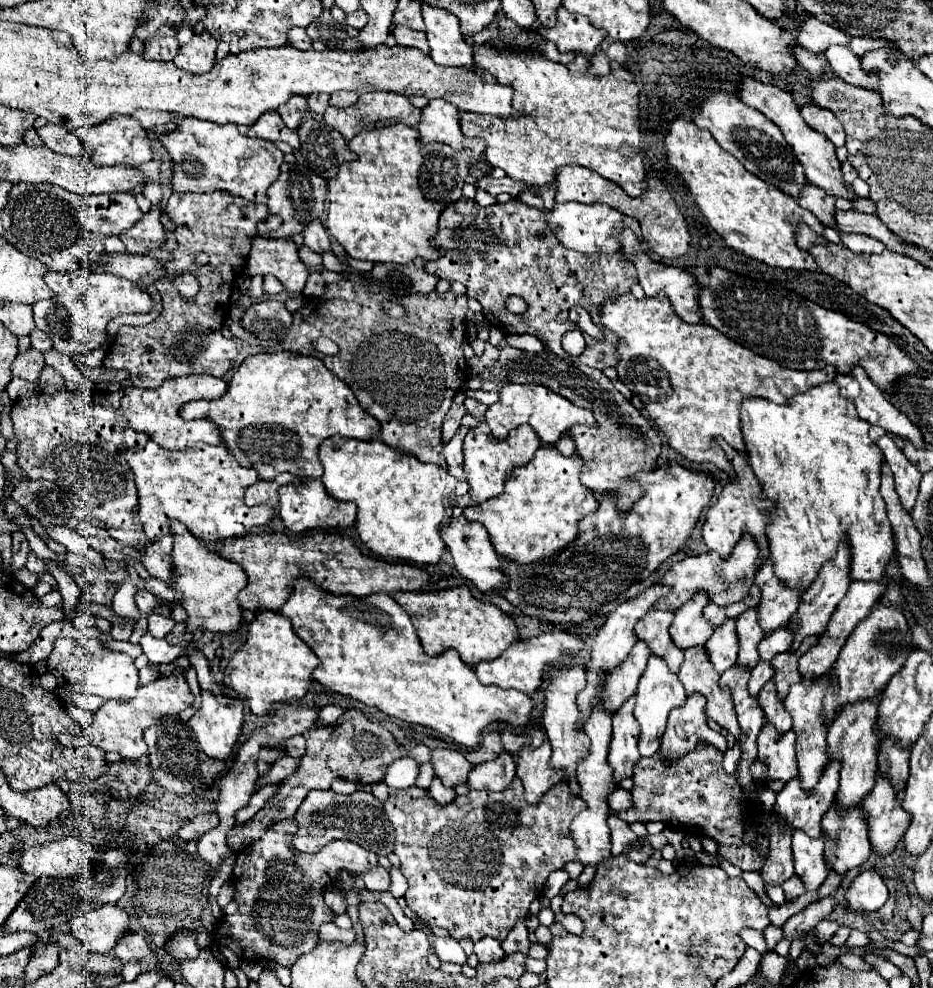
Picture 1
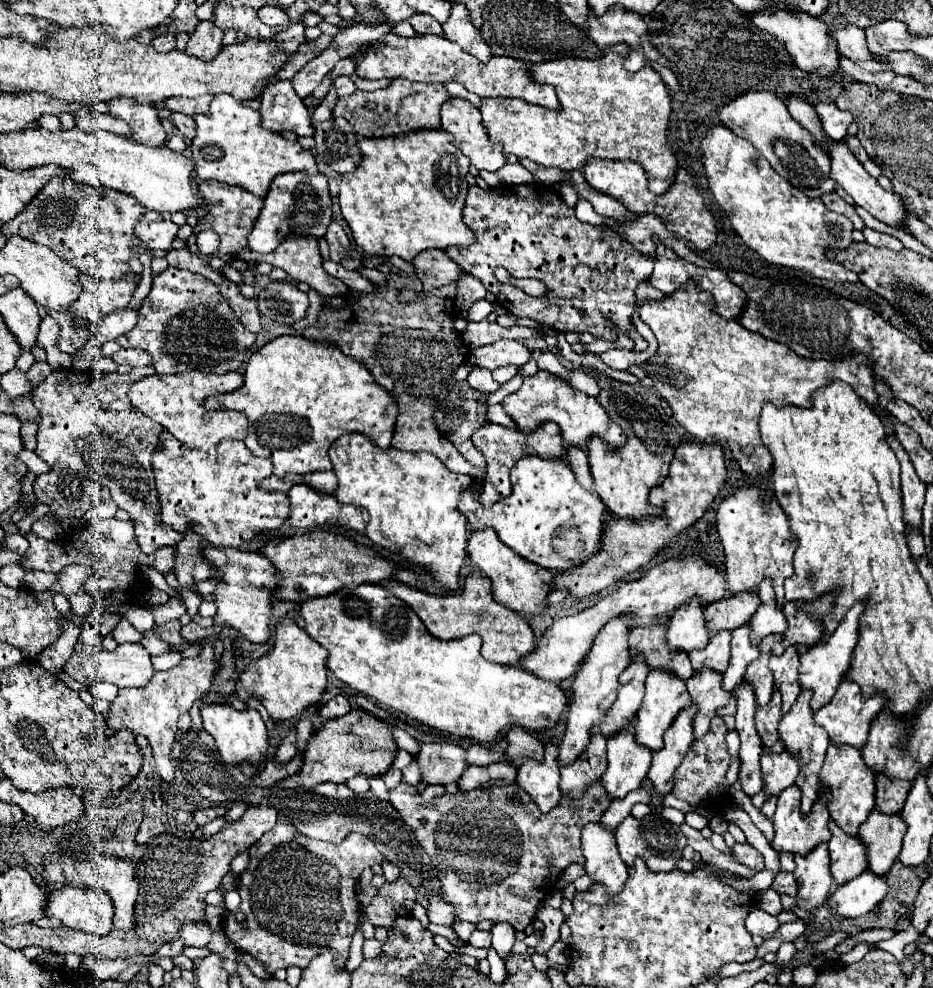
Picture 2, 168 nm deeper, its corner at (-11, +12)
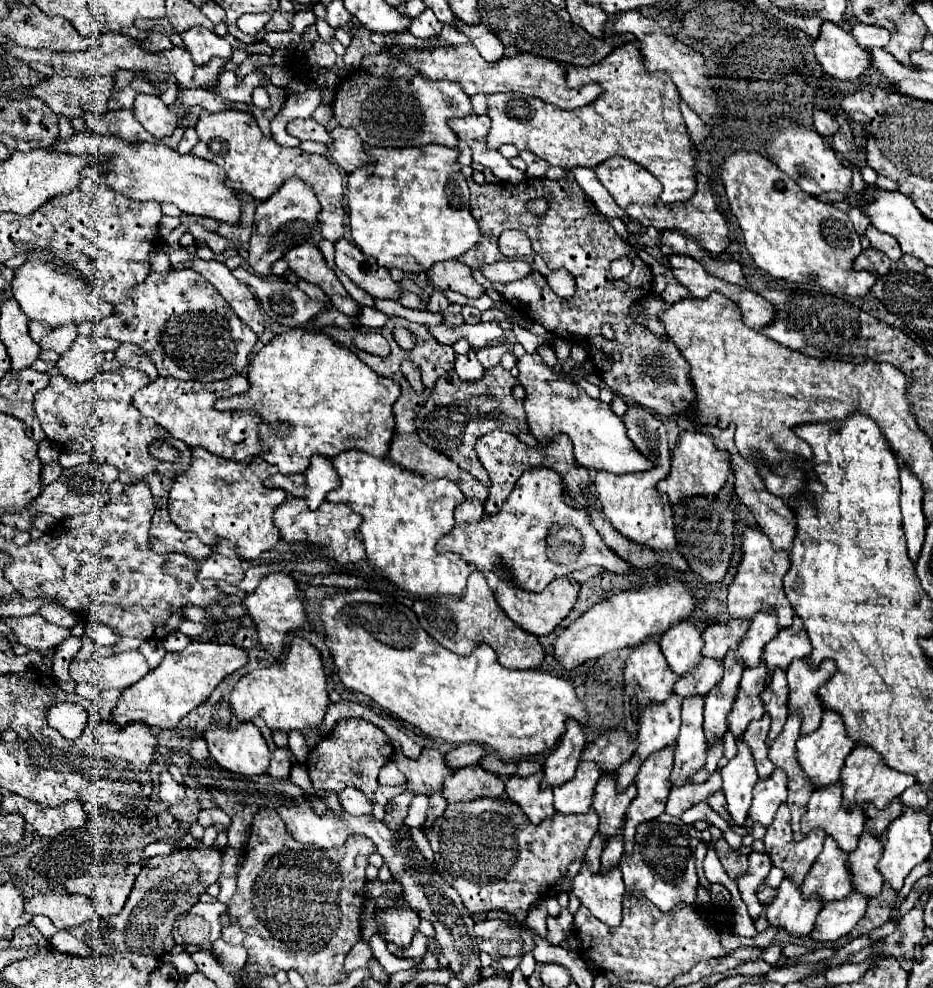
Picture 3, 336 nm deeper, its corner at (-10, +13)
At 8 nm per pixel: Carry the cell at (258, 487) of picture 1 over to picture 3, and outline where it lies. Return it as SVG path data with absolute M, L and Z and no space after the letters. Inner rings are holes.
M312 456L308 470L302 474L274 474L268 480L264 480L264 486L268 488L282 488L292 496L304 496L310 510L316 510L324 502L326 494L336 490L338 484L340 478L334 472L330 458L324 456Z

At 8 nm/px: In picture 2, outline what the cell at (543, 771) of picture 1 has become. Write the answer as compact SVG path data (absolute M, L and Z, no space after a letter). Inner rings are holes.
M555 745L545 747L543 763L539 763L539 761L523 761L523 765L517 771L517 779L515 779L515 783L521 789L525 789L525 793L539 807L541 813L549 813L559 803L561 791L557 789L557 781L559 781L559 765L557 765L557 747Z

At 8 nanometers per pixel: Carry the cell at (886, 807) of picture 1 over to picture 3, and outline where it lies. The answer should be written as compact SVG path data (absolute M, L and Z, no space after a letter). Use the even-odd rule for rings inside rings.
M864 830L860 834L860 840L856 848L850 852L850 870L852 870L852 882L854 888L860 890L866 896L878 896L884 878L880 872L876 872L876 864L884 852L884 842L880 836Z

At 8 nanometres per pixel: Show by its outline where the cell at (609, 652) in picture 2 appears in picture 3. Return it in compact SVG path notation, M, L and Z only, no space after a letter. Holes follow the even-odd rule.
M570 718L566 722L566 732L560 738L560 744L554 748L554 752L544 762L544 786L564 784L574 778L584 744L586 744L584 726Z

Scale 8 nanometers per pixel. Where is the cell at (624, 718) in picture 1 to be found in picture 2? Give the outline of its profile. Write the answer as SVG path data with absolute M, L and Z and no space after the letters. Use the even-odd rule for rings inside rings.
M633 723L627 725L621 733L617 733L615 737L611 737L607 741L607 771L601 777L601 785L605 787L609 799L621 799L625 797L629 791L639 789L643 779L647 777L647 769L651 765L651 751L645 751L641 745L635 743L633 737Z

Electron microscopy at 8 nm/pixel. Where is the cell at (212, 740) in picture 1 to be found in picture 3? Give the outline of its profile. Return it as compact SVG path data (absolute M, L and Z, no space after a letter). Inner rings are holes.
M240 722L240 726L232 728L232 726L218 726L218 724L210 724L208 730L204 732L206 744L208 744L208 752L210 756L226 770L242 774L242 776L256 776L256 774L264 774L268 770L268 762L270 762L270 748L264 740L264 736L260 734L260 730L252 724L252 722Z

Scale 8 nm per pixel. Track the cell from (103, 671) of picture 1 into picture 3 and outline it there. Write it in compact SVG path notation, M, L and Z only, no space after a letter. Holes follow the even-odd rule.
M138 650L120 652L98 660L74 660L70 676L74 682L86 682L98 688L124 690L150 672L146 658Z

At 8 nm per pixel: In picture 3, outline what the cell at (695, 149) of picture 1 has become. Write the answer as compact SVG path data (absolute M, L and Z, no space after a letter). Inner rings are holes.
M734 150L732 154L728 154L720 164L720 178L726 188L730 210L738 218L738 224L742 228L746 250L750 252L758 268L774 278L784 278L788 282L808 284L816 280L818 286L826 288L832 294L840 292L848 296L864 296L874 286L876 276L852 270L852 260L862 252L862 246L846 212L802 192L790 176L786 176L770 160L756 152Z

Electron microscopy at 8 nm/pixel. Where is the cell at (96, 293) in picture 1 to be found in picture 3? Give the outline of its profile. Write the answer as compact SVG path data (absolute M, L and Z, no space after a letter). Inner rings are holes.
M64 324L64 326L54 328L52 332L48 332L40 340L40 348L54 350L54 352L62 354L62 352L66 352L72 346L76 336L78 336L78 324Z

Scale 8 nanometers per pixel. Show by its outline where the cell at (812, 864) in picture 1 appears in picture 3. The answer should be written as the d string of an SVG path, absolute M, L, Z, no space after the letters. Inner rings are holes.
M784 878L778 896L768 906L768 922L770 926L778 926L790 934L806 936L812 932L820 908L820 900L802 900L800 886Z

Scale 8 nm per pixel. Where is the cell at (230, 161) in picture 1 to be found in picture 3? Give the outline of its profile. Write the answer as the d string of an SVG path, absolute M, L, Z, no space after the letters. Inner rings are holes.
M222 110L216 114L202 112L196 124L196 132L200 136L200 142L196 144L196 148L192 148L192 154L220 166L226 172L228 188L248 192L256 200L266 200L282 186L286 178L298 176L304 182L310 182L322 204L318 216L322 222L324 238L336 242L338 238L344 236L342 174L336 164L328 162L328 158L320 154L306 154L300 148L284 148L276 144L270 136L264 136L260 132L256 118L250 112L240 112L240 110Z

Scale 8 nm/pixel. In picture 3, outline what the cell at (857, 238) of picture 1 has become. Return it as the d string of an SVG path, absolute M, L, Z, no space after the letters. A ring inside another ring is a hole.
M870 226L870 228L866 230L866 238L870 240L872 248L884 252L890 260L898 260L898 258L902 256L902 250L900 250L900 246L896 244L896 240L894 240L892 236L888 236L888 234L876 230L874 226Z

